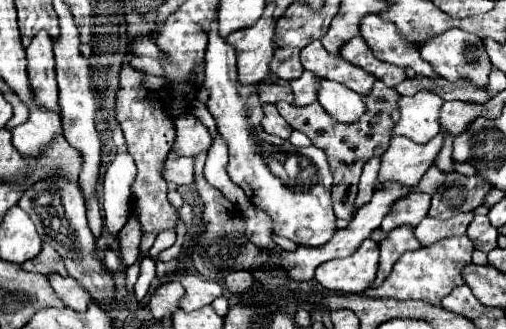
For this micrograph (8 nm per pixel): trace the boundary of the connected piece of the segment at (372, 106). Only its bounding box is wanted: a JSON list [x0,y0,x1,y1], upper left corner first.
[276,81,398,221]

